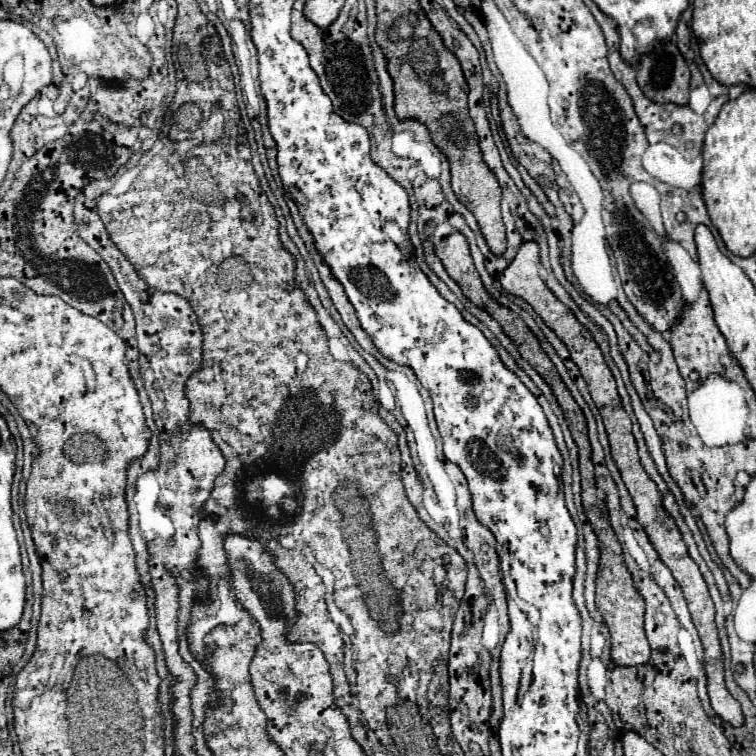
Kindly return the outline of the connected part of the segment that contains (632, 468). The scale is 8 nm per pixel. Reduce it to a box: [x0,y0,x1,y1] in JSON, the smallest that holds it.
[499,242,743,726]

